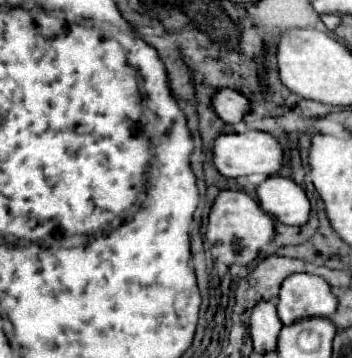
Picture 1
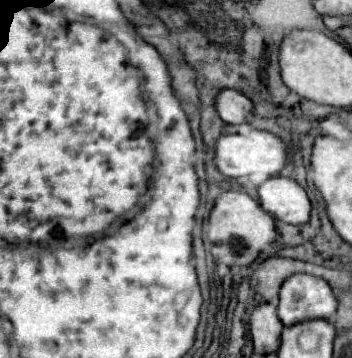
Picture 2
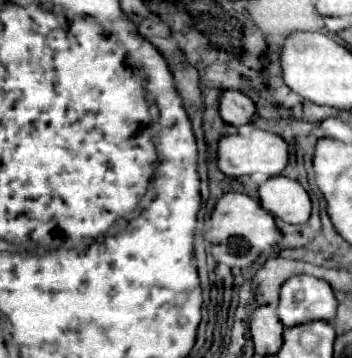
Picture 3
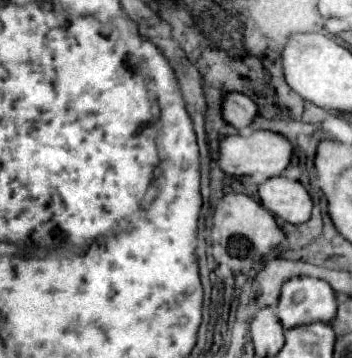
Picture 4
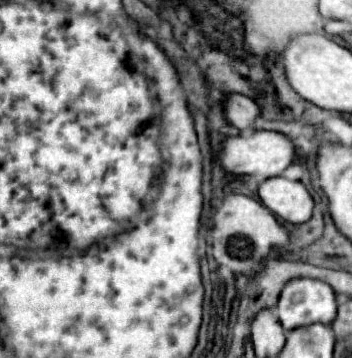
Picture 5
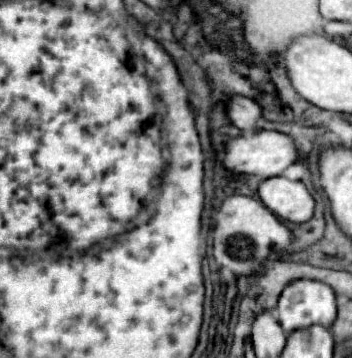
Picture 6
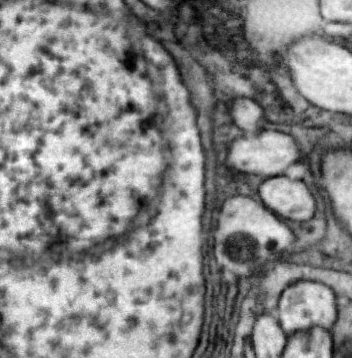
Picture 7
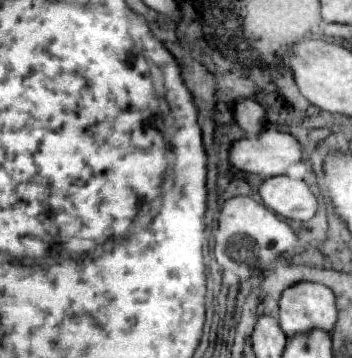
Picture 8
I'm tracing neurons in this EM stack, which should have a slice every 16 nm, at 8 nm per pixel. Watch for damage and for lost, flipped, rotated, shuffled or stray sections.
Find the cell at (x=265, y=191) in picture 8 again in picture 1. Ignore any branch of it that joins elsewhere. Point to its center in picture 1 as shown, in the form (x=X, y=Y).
(x=281, y=197)

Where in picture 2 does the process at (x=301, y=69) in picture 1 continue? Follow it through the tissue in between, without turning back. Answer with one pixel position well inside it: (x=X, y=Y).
(x=313, y=65)

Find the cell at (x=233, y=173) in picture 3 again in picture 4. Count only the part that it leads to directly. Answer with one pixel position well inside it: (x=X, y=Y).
(x=264, y=153)

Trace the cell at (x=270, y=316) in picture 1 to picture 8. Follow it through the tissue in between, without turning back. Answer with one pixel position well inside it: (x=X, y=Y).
(x=269, y=341)

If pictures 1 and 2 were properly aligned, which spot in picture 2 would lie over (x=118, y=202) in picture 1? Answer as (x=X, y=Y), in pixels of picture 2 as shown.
(x=118, y=202)

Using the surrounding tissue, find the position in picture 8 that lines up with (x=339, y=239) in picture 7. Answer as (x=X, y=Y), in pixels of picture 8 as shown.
(x=339, y=239)

